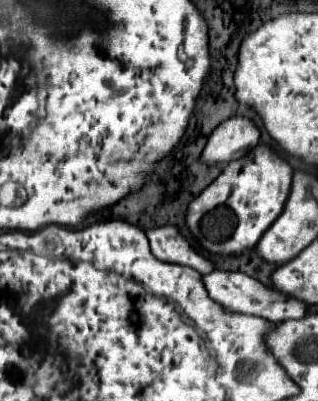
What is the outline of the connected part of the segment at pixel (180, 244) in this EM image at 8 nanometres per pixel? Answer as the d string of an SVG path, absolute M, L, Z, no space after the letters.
M176 225L148 229L146 235L150 239L150 247L152 247L154 257L160 261L188 265L188 267L200 271L202 275L206 275L214 269L214 263L210 259L202 257L200 253L196 253Z

